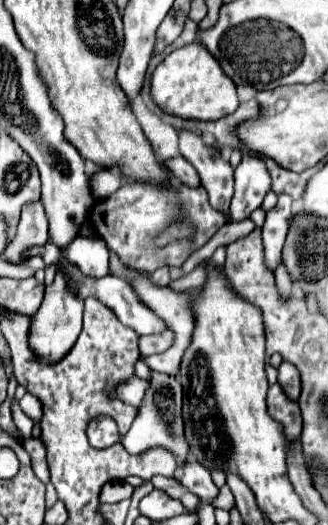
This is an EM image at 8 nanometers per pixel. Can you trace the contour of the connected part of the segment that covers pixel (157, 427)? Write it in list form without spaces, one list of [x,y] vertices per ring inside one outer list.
[[[152,371],[150,379],[148,379],[146,395],[138,407],[138,415],[136,415],[130,431],[120,439],[120,443],[126,447],[126,451],[132,455],[140,455],[148,449],[160,447],[160,449],[168,449],[176,457],[178,465],[190,461],[192,453],[188,449],[188,441],[184,441],[182,399],[184,399],[184,391],[182,391],[180,381],[174,375]]]

